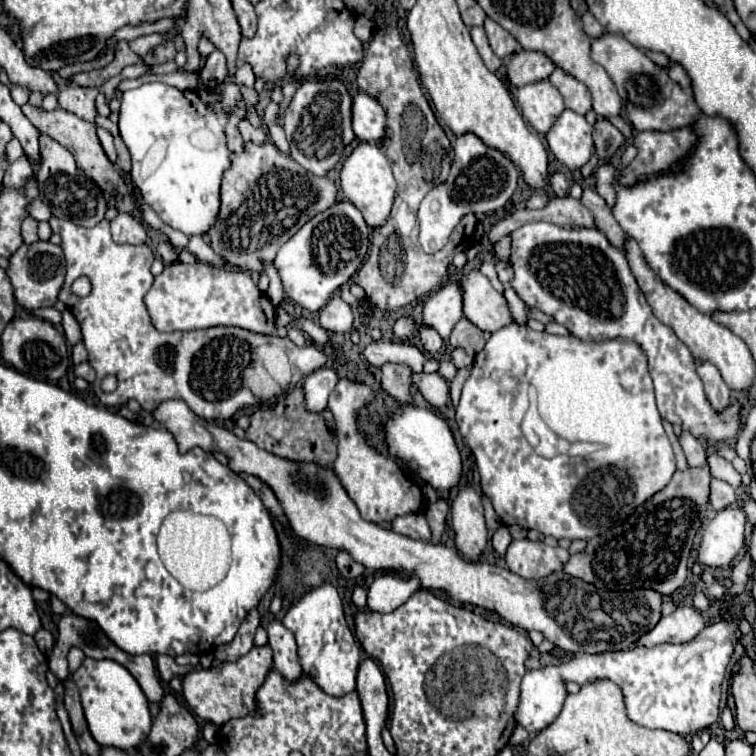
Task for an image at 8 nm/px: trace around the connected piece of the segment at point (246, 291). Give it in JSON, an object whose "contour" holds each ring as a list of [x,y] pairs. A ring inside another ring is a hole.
{"contour":[[[174,262],[156,276],[154,286],[144,298],[152,324],[162,332],[174,330],[202,330],[212,326],[236,326],[256,334],[272,336],[274,326],[274,306],[268,302],[266,294],[258,290],[248,272],[218,268],[212,264],[182,264]]]}

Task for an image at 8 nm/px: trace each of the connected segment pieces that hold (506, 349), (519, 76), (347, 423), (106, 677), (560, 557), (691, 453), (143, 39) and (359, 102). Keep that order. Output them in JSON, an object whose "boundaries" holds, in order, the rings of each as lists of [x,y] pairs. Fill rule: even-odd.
{"boundaries":[[[[512,322],[510,326],[492,332],[482,356],[476,356],[470,378],[462,388],[460,404],[456,406],[456,422],[476,456],[482,490],[492,500],[500,520],[504,524],[514,524],[516,520],[516,524],[528,530],[538,530],[544,536],[554,536],[558,540],[590,540],[622,524],[636,506],[662,490],[676,472],[672,444],[662,428],[662,418],[654,400],[648,358],[636,342],[626,342],[624,338],[582,342],[576,336],[554,336]],[[532,382],[538,390],[540,416],[548,428],[570,444],[590,444],[590,456],[556,456],[546,460],[534,454],[520,432],[518,420],[528,410],[526,384]]],[[[518,48],[516,54],[512,54],[508,58],[506,68],[508,68],[508,80],[516,88],[522,88],[526,84],[546,80],[554,72],[556,66],[548,56],[544,56],[540,52]]],[[[340,380],[332,390],[328,398],[328,410],[334,416],[336,436],[338,436],[338,458],[334,462],[334,472],[338,474],[348,496],[358,506],[362,518],[374,524],[386,524],[396,516],[418,512],[424,506],[424,496],[420,488],[410,478],[406,478],[406,474],[398,468],[398,464],[390,456],[376,452],[358,434],[356,412],[362,406],[366,406],[370,400],[374,400],[374,392],[366,384]]],[[[86,658],[82,666],[72,674],[74,684],[80,690],[84,714],[92,738],[100,746],[114,746],[120,750],[130,750],[138,746],[146,734],[150,734],[152,716],[148,710],[148,698],[134,680],[134,676],[114,660],[92,660]]],[[[528,538],[512,540],[506,550],[508,570],[522,578],[544,578],[556,570],[562,570],[568,558],[568,550],[532,542]]],[[[682,432],[678,436],[678,442],[680,442],[680,446],[684,450],[684,456],[686,456],[690,466],[704,466],[706,464],[706,454],[704,454],[704,448],[698,442],[698,438],[694,438],[692,434]]],[[[148,34],[148,36],[138,36],[136,40],[132,40],[132,42],[130,42],[130,48],[132,48],[136,54],[144,56],[146,52],[150,52],[152,48],[156,48],[156,46],[160,46],[160,44],[164,44],[164,42],[166,42],[166,36],[162,36],[162,34]]],[[[358,92],[352,98],[352,130],[356,138],[362,142],[380,142],[386,130],[384,108],[364,92]]]]}

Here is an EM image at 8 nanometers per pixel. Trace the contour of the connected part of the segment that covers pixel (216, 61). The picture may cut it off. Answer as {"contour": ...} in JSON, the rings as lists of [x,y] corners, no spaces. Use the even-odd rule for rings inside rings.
{"contour":[[[214,50],[200,72],[200,80],[208,86],[217,86],[224,82],[224,78],[226,78],[226,58],[220,50]]]}

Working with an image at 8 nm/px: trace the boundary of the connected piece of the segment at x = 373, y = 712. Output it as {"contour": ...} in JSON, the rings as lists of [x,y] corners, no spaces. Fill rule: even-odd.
{"contour":[[[366,658],[358,670],[358,688],[356,688],[362,704],[362,714],[368,730],[382,730],[388,716],[388,694],[386,682],[372,658]]]}

